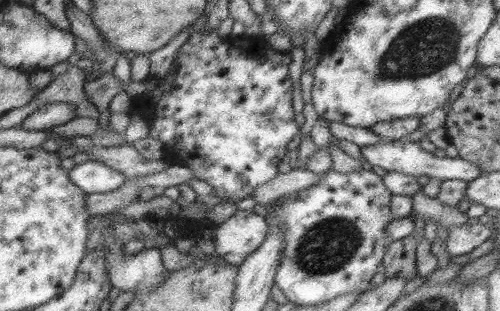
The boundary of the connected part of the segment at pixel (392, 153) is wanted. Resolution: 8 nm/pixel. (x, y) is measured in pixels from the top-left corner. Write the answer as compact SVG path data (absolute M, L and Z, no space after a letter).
M405 137L391 141L381 141L375 145L365 145L359 147L361 155L365 158L369 168L379 172L396 171L405 175L415 176L427 175L427 177L435 177L441 182L443 180L463 180L466 182L473 181L475 177L481 175L481 170L475 164L459 157L438 158L432 152L423 151L418 142L409 141Z

